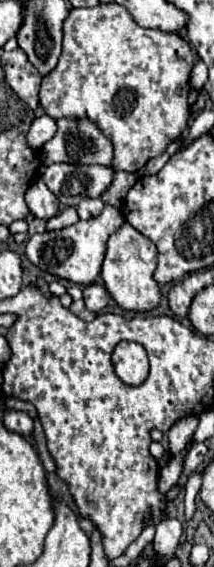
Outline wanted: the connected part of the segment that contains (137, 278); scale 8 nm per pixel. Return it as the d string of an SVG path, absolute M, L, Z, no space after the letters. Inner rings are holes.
M124 223L106 243L106 257L102 263L102 281L112 299L126 311L152 311L160 301L160 287L152 273L156 269L156 245L140 235L130 223Z

